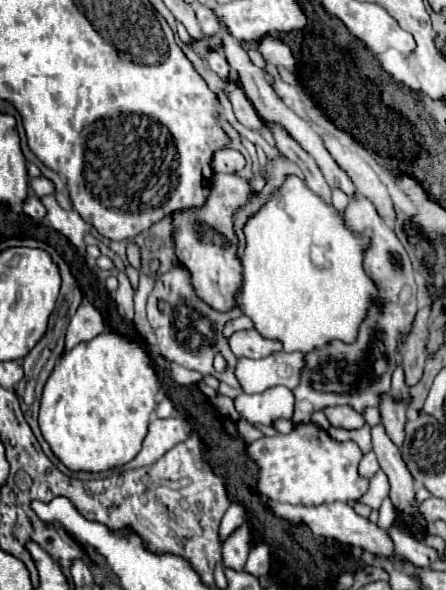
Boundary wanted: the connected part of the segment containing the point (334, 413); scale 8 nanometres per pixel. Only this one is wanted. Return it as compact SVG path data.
M329 406L323 410L325 416L329 418L331 426L335 428L343 428L343 430L357 430L365 424L363 416L359 412L355 412L349 406Z

